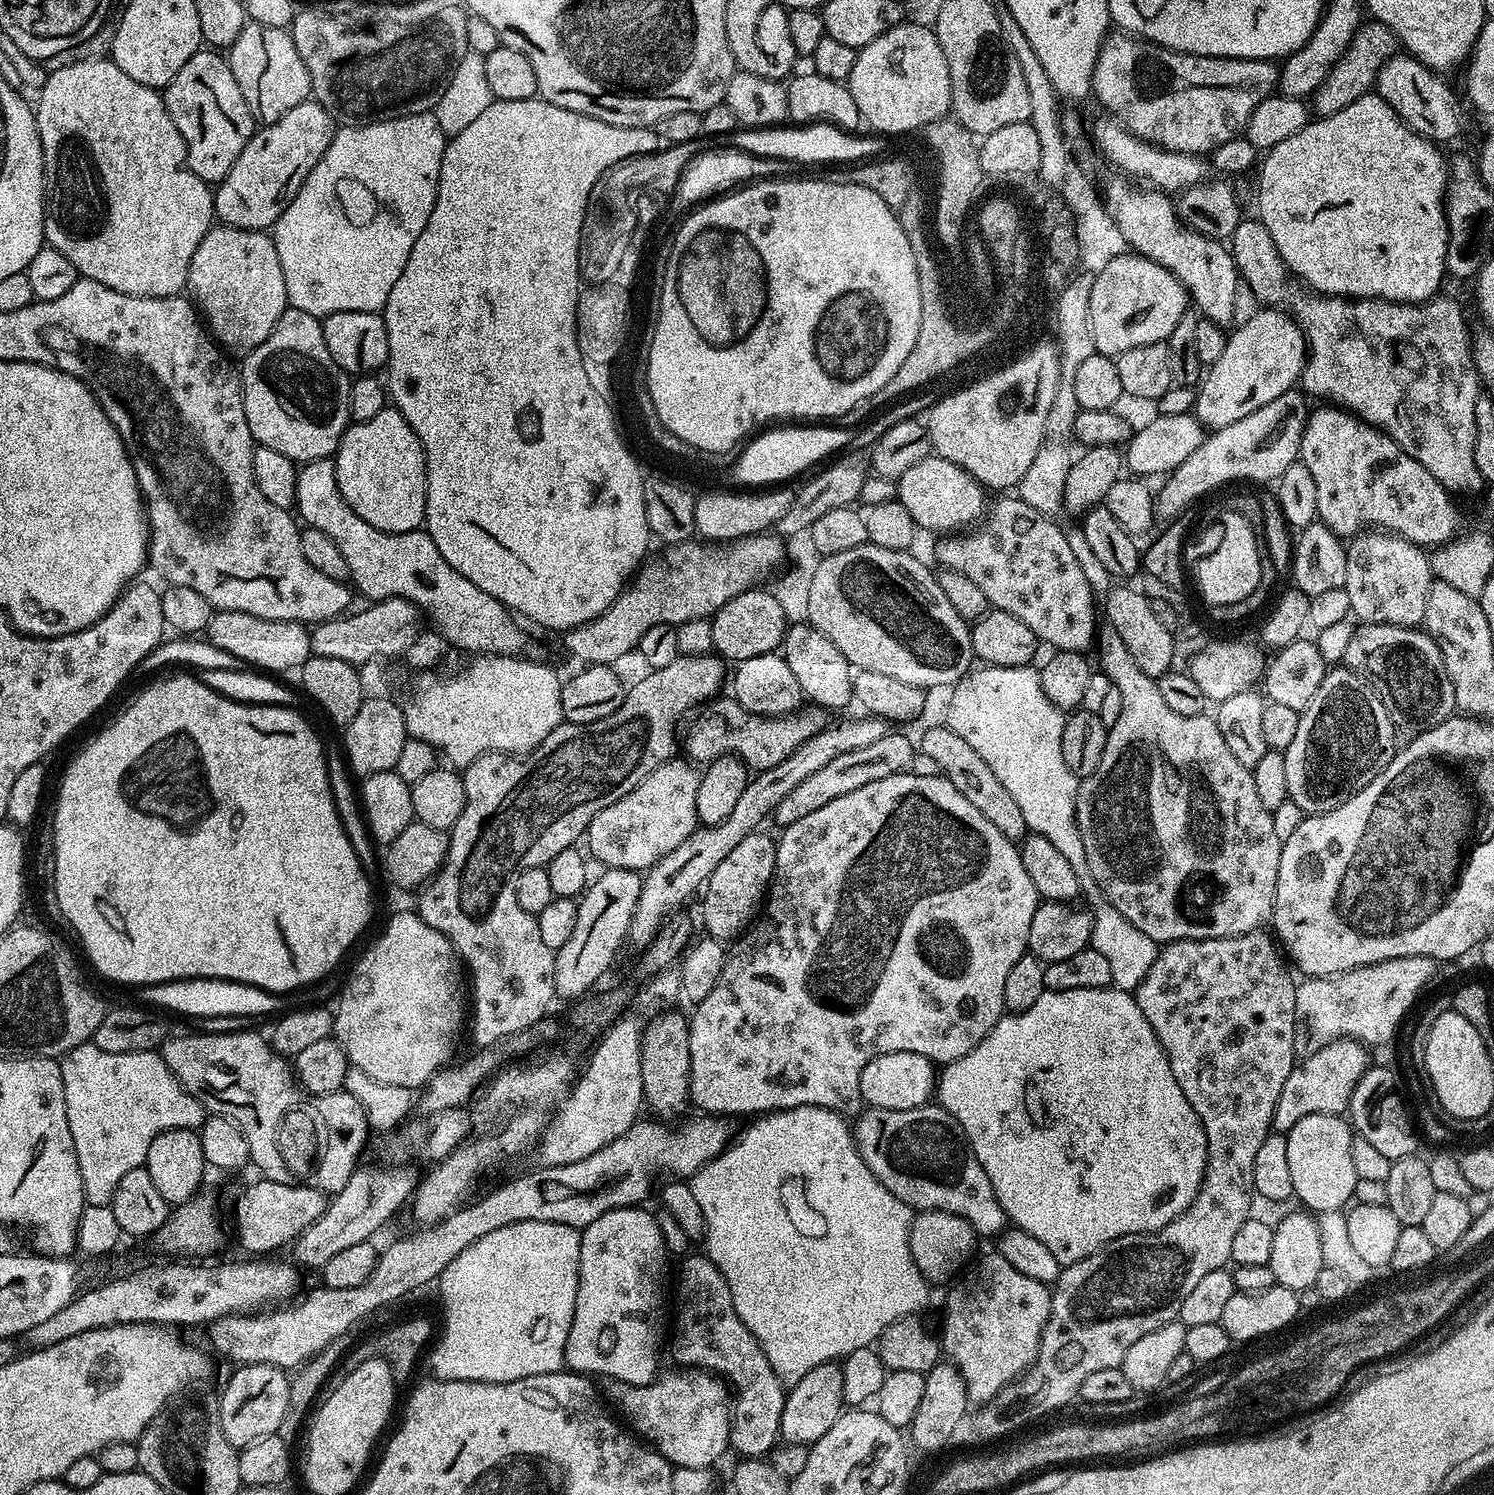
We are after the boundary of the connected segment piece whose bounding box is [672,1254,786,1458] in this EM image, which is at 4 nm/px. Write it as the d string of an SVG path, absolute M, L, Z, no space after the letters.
M689 1254L679 1264L680 1277L676 1280L676 1329L672 1332L672 1356L677 1360L675 1363L685 1368L711 1372L730 1385L734 1393L731 1447L737 1448L741 1452L739 1455L744 1458L767 1457L780 1440L786 1386L780 1381L778 1374L774 1374L774 1366L770 1366L770 1358L766 1358L758 1338L754 1338L746 1322L738 1318L738 1310L734 1310L734 1298L730 1298L730 1286L726 1278L722 1278L722 1270L714 1266L707 1254Z

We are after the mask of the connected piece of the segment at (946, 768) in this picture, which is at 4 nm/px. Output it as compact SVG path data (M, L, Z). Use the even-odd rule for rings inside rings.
M946 726L928 728L921 734L920 744L918 740L918 752L920 756L922 754L926 759L933 760L940 767L937 769L948 777L954 790L958 790L958 794L962 794L962 798L976 807L999 832L1006 834L1008 840L1016 842L1029 835L1026 818L1022 818L1018 802L1014 802L1014 797L1007 792L1006 786L998 782L994 770L986 766L986 762L978 755L978 750L974 750L974 746L966 742L966 738L954 734L954 730Z

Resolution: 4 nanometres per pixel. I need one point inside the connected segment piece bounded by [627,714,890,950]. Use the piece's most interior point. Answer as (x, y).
(673, 880)

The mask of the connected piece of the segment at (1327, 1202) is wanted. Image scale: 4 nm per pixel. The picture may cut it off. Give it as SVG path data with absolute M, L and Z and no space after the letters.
M1310 1114L1298 1121L1286 1135L1286 1155L1295 1199L1300 1199L1305 1209L1316 1214L1341 1211L1352 1200L1357 1182L1354 1162L1350 1158L1354 1135L1351 1123L1343 1115Z

